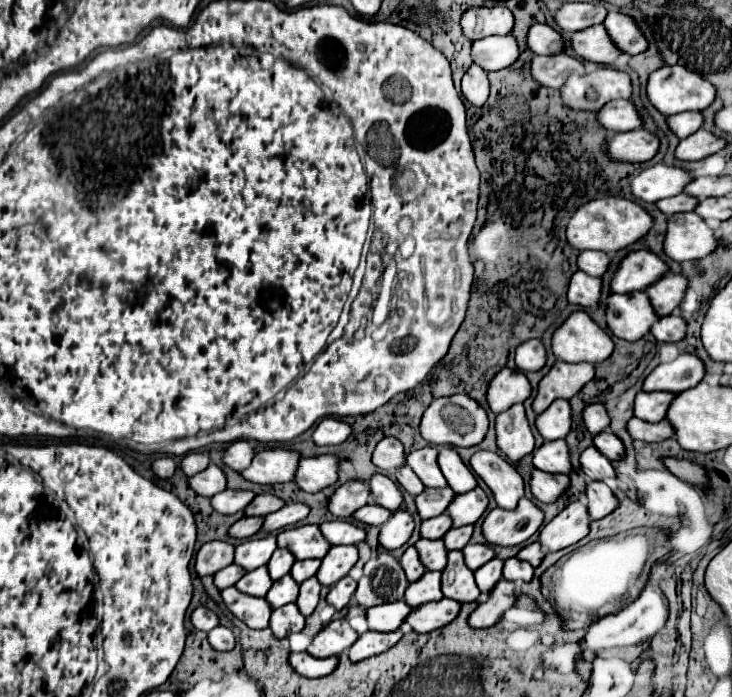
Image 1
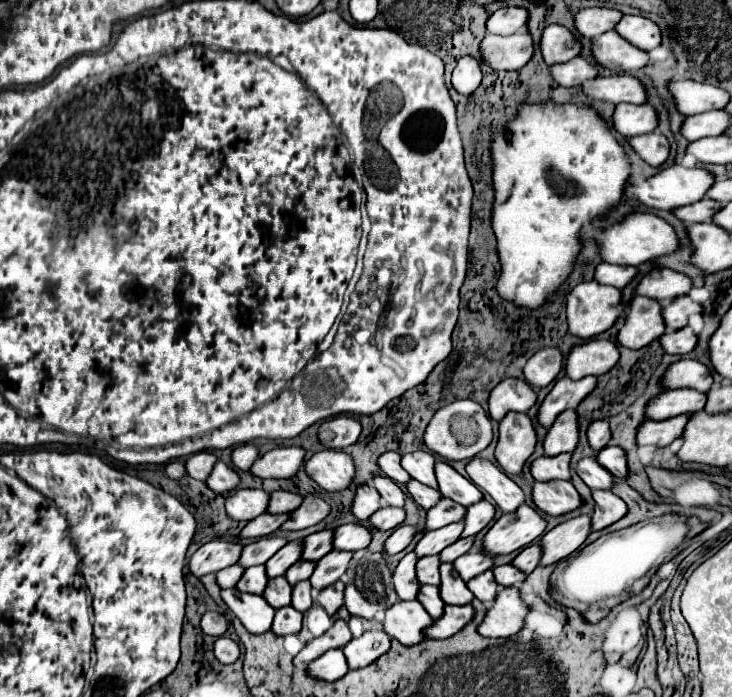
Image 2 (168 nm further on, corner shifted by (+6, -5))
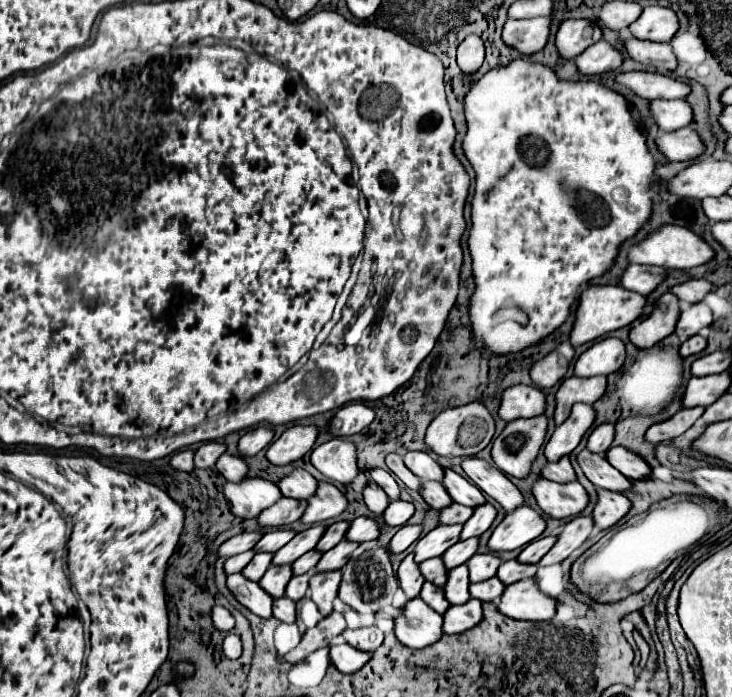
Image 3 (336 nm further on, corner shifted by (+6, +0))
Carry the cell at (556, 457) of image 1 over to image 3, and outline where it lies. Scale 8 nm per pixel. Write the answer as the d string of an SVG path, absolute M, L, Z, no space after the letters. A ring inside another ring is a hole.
M562 457L556 463L546 463L546 467L542 469L542 477L556 483L568 483L576 479L576 473L574 473L574 467L570 465L570 459Z

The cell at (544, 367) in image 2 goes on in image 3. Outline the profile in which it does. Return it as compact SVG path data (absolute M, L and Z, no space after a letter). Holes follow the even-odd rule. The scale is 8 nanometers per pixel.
M568 341L558 345L556 351L552 351L542 361L534 363L534 367L530 369L530 377L534 385L538 385L540 389L554 387L566 375L572 359L574 359L574 347Z

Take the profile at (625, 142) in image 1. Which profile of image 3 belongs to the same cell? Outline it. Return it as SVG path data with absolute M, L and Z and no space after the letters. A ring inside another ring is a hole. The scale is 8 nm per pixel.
M692 127L664 133L656 143L670 161L692 161L706 151L700 135Z

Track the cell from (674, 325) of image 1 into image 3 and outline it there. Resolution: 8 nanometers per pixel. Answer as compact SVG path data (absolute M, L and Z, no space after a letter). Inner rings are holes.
M694 335L694 337L690 337L688 341L682 343L682 347L680 347L680 355L682 355L682 357L698 355L698 353L702 353L704 349L706 349L706 339L702 339L700 335Z

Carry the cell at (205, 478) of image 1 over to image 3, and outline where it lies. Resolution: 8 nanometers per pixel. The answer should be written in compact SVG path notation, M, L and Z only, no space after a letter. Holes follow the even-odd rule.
M224 453L220 455L218 463L216 463L216 469L220 471L220 475L226 479L226 481L240 481L246 477L248 473L248 465L242 457L236 457L236 455L230 455L230 453Z

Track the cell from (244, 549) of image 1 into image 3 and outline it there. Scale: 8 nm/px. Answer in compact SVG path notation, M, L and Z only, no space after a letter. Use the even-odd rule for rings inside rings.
M278 529L278 531L270 531L266 533L256 545L254 545L254 551L260 553L260 551L270 551L270 553L276 553L280 547L284 547L292 537L296 535L296 531L290 531L290 529Z

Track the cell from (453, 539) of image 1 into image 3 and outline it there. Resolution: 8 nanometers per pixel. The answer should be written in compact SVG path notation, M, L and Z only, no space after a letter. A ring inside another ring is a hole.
M472 537L472 539L468 539L468 541L458 541L456 545L452 545L446 553L444 553L444 565L448 567L448 569L452 569L452 567L458 567L458 565L464 565L474 553L478 551L478 539L476 537Z

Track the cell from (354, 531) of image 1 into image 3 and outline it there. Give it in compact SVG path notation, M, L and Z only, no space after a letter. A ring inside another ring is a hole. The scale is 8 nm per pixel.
M356 517L350 523L350 529L346 533L348 541L364 543L364 541L374 541L380 537L380 527L372 517Z

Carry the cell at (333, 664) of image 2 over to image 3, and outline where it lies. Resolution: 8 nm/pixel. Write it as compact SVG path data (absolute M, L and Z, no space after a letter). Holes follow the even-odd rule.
M348 643L330 647L330 659L332 659L334 667L342 673L356 673L358 669L362 669L368 663L370 657L372 657L372 653L358 651L356 647L352 647Z

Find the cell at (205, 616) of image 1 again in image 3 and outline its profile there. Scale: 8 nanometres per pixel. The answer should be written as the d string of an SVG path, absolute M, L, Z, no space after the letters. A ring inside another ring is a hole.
M214 607L212 621L214 621L214 627L220 631L232 631L232 627L234 627L234 617L230 615L230 611L226 607Z

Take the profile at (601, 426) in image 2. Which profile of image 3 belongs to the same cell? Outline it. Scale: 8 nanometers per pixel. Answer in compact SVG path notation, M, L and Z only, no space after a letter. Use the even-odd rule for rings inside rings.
M604 423L604 425L598 425L590 433L588 449L594 451L594 453L606 453L612 447L612 441L614 441L614 425Z

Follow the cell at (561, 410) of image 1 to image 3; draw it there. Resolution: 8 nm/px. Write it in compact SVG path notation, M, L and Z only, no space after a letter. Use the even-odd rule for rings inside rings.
M576 403L572 407L570 417L560 427L556 427L554 435L550 437L550 441L548 441L546 449L544 449L546 459L548 461L558 461L560 457L570 455L578 447L584 433L594 423L594 419L596 419L596 411L594 411L592 405Z

